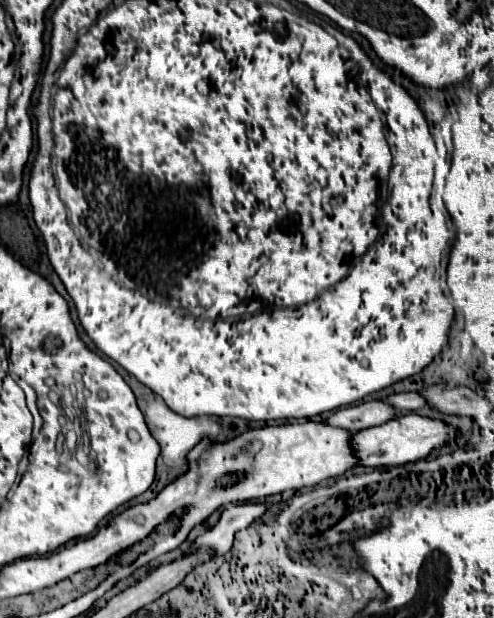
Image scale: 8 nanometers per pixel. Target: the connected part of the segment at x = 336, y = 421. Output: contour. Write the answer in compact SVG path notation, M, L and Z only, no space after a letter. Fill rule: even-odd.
M370 400L370 402L362 402L358 406L340 408L326 422L332 426L348 428L352 432L360 432L364 428L380 426L380 424L396 418L396 416L398 416L398 410L394 406L388 406L388 402Z

